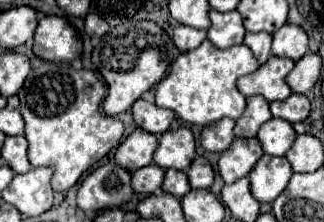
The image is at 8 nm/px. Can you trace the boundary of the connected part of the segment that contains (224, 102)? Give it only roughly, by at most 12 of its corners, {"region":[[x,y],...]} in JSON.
{"region":[[209,39],[177,57],[155,103],[185,123],[239,119],[259,63]]}

